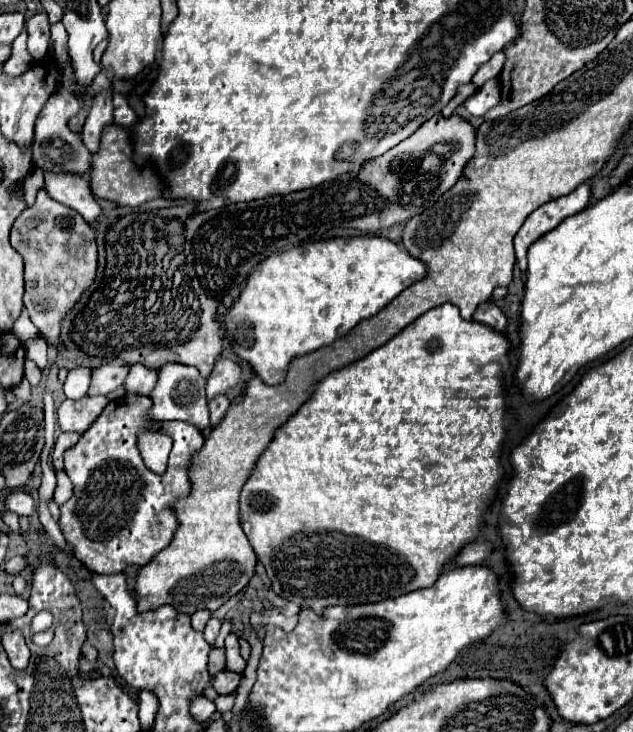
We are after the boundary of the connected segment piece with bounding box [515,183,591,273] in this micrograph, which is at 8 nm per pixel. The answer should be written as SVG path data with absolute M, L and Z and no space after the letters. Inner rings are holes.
M581 183L573 193L553 199L541 207L537 207L523 223L523 227L515 235L515 253L517 253L517 265L525 273L527 271L527 249L533 241L537 241L547 231L555 229L563 219L583 211L589 205L591 199L591 187L587 183Z

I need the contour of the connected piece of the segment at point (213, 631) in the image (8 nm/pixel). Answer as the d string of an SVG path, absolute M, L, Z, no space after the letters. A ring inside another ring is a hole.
M211 617L211 621L207 623L207 627L205 627L205 631L203 631L205 641L207 641L209 645L215 643L215 639L217 639L217 635L219 635L219 629L221 629L221 621L217 621L215 617Z

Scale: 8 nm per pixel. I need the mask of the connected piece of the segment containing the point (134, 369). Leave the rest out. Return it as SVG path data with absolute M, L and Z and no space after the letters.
M141 363L129 365L129 375L125 379L125 393L127 395L149 395L159 379L157 369L149 369Z

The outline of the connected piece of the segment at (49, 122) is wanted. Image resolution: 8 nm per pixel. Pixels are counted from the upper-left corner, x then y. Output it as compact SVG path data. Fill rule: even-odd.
M63 87L57 88L43 107L43 113L39 113L39 121L35 123L35 141L33 141L33 161L35 167L47 169L53 173L73 173L73 175L87 175L91 171L91 151L83 145L81 135L77 131L71 131L69 119L75 117L81 111L83 103L77 99L77 95L67 91Z

